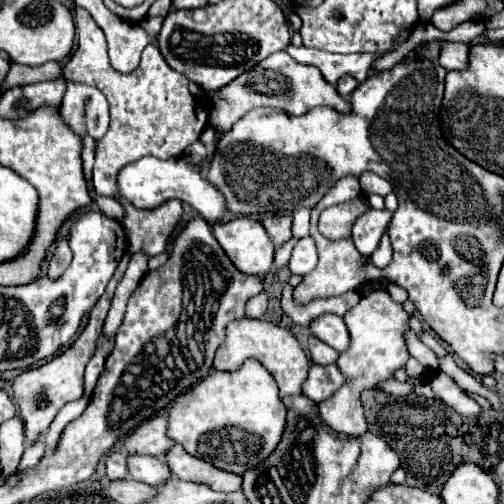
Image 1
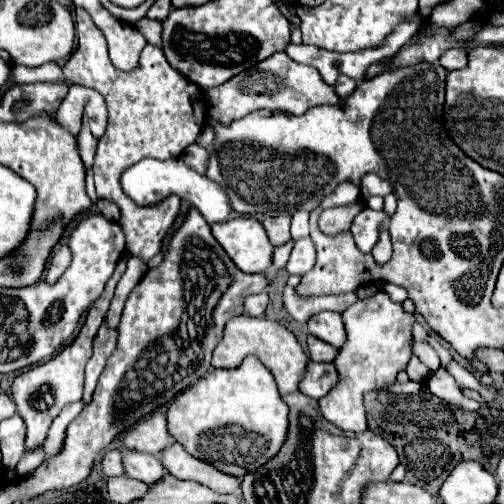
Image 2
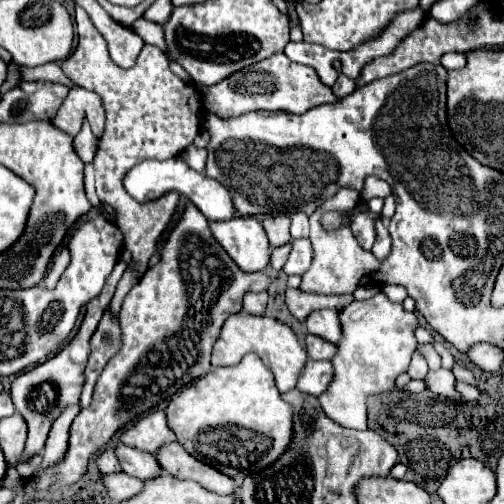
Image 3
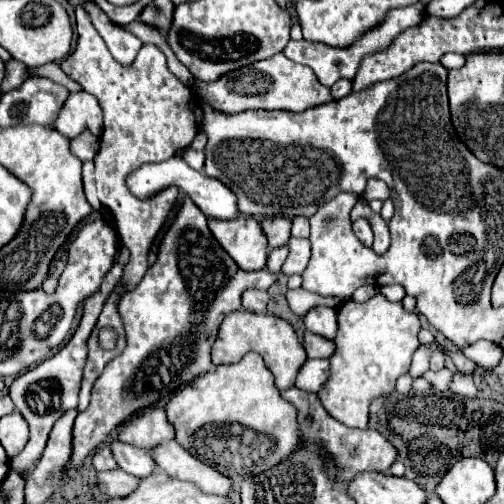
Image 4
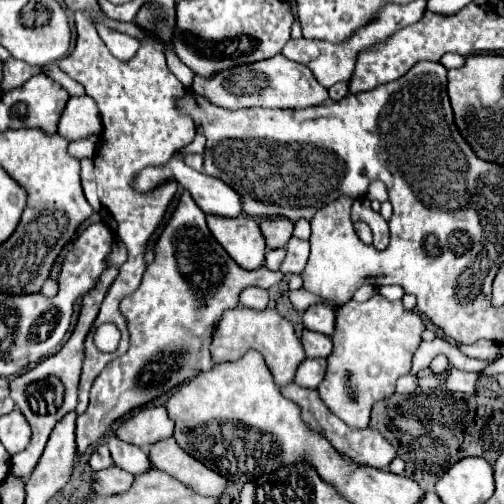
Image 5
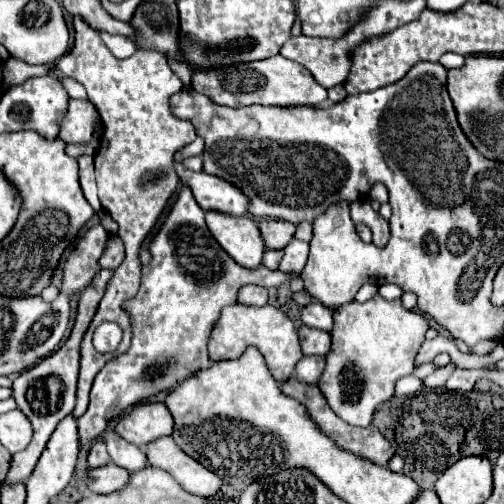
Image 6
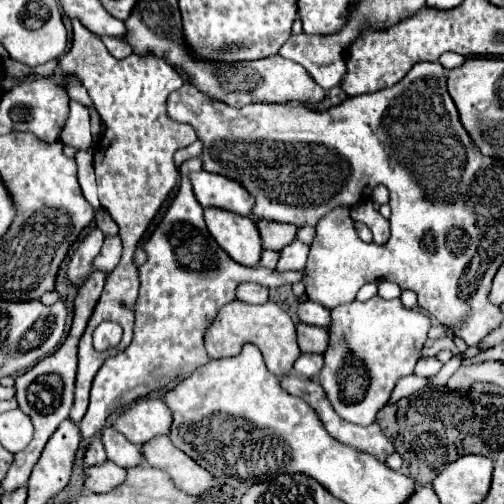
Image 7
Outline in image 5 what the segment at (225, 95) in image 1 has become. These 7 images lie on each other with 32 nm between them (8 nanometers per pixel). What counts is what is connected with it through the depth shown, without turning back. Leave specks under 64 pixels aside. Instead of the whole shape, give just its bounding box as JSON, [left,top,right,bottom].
[192,54,328,110]

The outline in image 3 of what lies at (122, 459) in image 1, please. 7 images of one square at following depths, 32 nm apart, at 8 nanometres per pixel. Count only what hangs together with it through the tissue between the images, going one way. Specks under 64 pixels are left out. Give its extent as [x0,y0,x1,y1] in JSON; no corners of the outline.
[96,446,120,472]

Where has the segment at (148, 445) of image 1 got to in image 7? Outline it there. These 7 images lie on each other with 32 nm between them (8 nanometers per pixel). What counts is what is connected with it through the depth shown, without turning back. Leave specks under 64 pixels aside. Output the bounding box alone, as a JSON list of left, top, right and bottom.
[114,398,172,446]

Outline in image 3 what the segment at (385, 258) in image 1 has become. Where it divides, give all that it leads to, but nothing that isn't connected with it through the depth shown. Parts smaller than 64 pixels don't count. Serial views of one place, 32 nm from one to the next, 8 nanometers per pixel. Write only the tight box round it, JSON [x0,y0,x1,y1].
[372,218,390,258]

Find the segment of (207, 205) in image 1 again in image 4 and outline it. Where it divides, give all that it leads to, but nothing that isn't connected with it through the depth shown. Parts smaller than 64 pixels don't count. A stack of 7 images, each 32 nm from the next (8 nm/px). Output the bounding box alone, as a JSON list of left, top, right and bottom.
[128,156,240,220]

